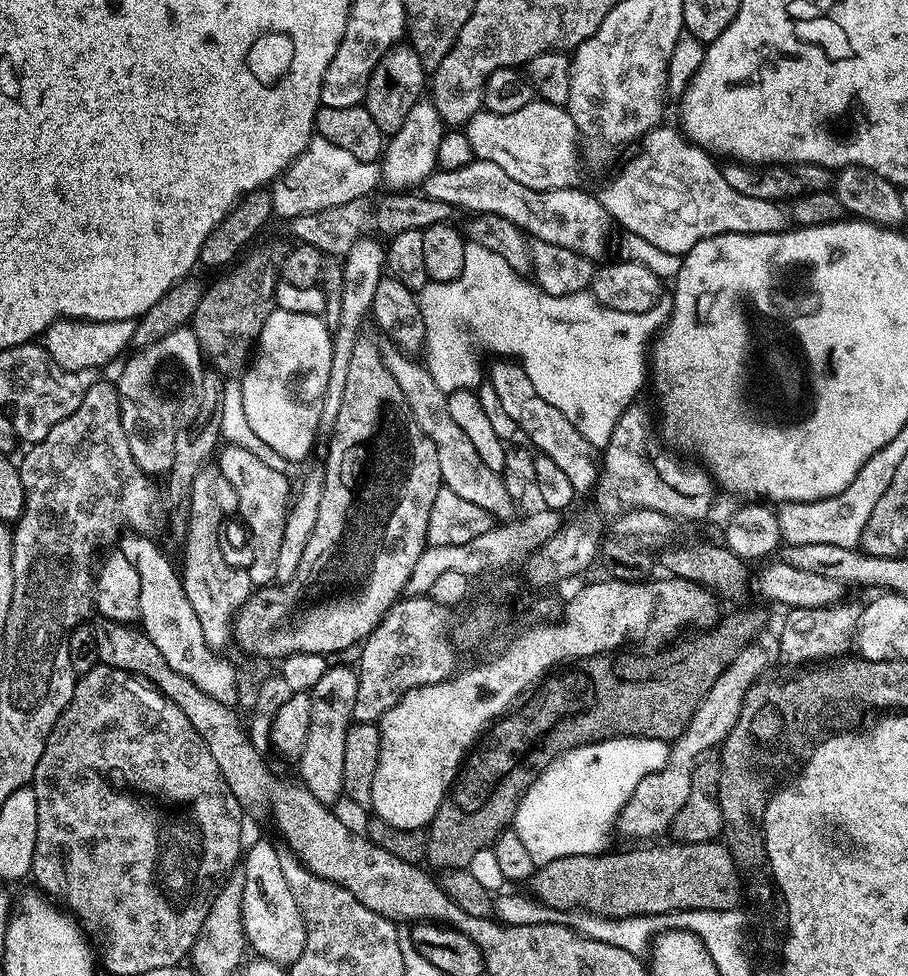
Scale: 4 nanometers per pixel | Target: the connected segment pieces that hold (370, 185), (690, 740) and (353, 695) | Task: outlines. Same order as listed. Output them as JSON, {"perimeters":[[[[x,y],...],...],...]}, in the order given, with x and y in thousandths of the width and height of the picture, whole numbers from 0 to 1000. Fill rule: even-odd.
{"perimeters":[[[[348,137],[335,156],[300,185],[300,215],[305,222],[314,223],[341,219],[363,211],[377,211],[377,207],[390,207],[390,203],[409,202],[419,188],[419,173],[413,167],[399,166],[377,154],[377,150],[368,150],[368,145]]],[[[827,658],[800,682],[796,690],[782,703],[780,712],[764,727],[756,748],[746,758],[739,759],[733,781],[725,789],[711,793],[707,801],[694,814],[686,831],[683,832],[682,847],[687,847],[692,857],[697,857],[697,862],[709,863],[713,857],[722,857],[726,852],[735,853],[739,847],[741,838],[756,824],[756,818],[760,818],[760,805],[764,797],[767,782],[771,780],[771,774],[783,766],[792,767],[797,757],[804,752],[804,748],[813,740],[814,730],[817,727],[818,717],[828,701],[836,698],[843,692],[841,689],[852,676],[852,668],[836,658]]],[[[362,682],[355,691],[355,699],[343,707],[341,748],[337,748],[337,764],[333,768],[328,786],[335,798],[334,806],[350,822],[369,825],[370,819],[379,816],[377,805],[377,777],[381,769],[381,748],[390,741],[388,728],[394,715],[393,685]]]]}

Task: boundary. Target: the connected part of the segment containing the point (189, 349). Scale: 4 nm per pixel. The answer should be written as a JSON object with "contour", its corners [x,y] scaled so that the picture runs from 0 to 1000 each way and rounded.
{"contour":[[[207,334],[194,336],[170,351],[146,361],[132,381],[132,389],[130,388],[134,422],[139,427],[137,441],[143,453],[143,465],[148,465],[148,473],[152,473],[152,477],[164,488],[176,490],[185,485],[192,473],[192,449],[196,449],[198,442],[207,438],[218,424],[220,392],[227,369],[220,360],[215,340]]]}

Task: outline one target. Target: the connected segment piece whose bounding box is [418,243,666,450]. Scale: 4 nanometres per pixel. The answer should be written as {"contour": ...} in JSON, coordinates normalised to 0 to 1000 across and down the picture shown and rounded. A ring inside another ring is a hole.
{"contour":[[[513,249],[513,273],[509,273],[506,285],[481,291],[472,289],[460,300],[460,306],[469,330],[465,357],[467,361],[476,357],[476,369],[480,369],[485,361],[493,365],[498,357],[510,362],[515,340],[542,361],[565,363],[576,373],[588,400],[593,400],[593,408],[601,408],[610,420],[619,420],[619,424],[632,432],[635,441],[657,461],[669,458],[676,436],[686,422],[698,414],[705,397],[708,393],[710,397],[711,356],[733,327],[732,317],[727,317],[727,314],[718,315],[715,320],[682,320],[664,316],[648,297],[622,303],[601,301],[594,291],[566,278],[553,260],[544,260],[544,256],[535,256],[535,252],[518,249]]]}

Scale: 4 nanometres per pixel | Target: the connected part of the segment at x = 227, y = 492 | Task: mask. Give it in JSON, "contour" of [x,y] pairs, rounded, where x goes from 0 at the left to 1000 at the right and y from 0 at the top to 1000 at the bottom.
{"contour":[[[226,476],[210,498],[209,527],[202,546],[203,574],[198,576],[198,587],[202,603],[218,632],[222,650],[228,660],[239,666],[252,657],[256,632],[280,605],[273,584],[253,580],[242,561],[244,538],[262,524],[261,504],[257,496],[239,476]]]}

